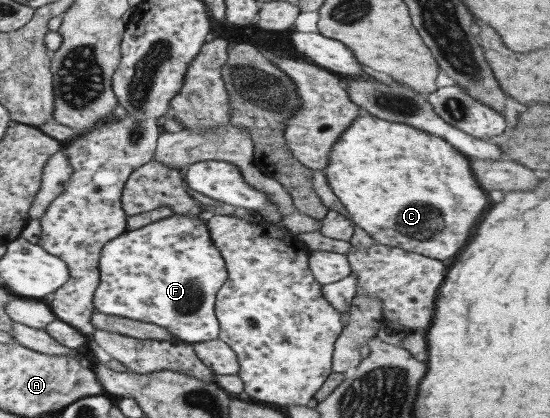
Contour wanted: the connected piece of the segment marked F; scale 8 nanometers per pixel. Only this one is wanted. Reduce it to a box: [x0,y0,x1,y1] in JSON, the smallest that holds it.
[93,212,228,345]

